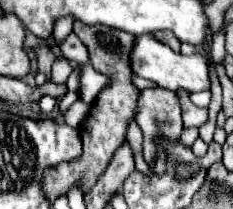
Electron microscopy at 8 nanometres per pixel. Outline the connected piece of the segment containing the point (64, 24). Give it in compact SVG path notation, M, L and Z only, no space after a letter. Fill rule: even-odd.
M66 16L66 20L58 20L58 24L54 26L54 34L52 34L56 44L66 40L66 36L72 32L72 24L74 24L74 20L70 20L68 16Z

